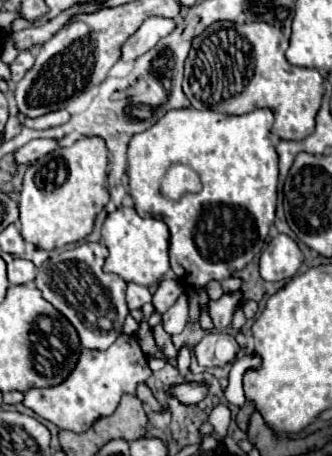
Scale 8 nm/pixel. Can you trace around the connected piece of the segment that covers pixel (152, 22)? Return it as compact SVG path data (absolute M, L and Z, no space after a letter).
M147 19L123 45L121 49L121 61L133 61L147 51L151 51L157 41L165 35L169 35L175 27L173 19Z

